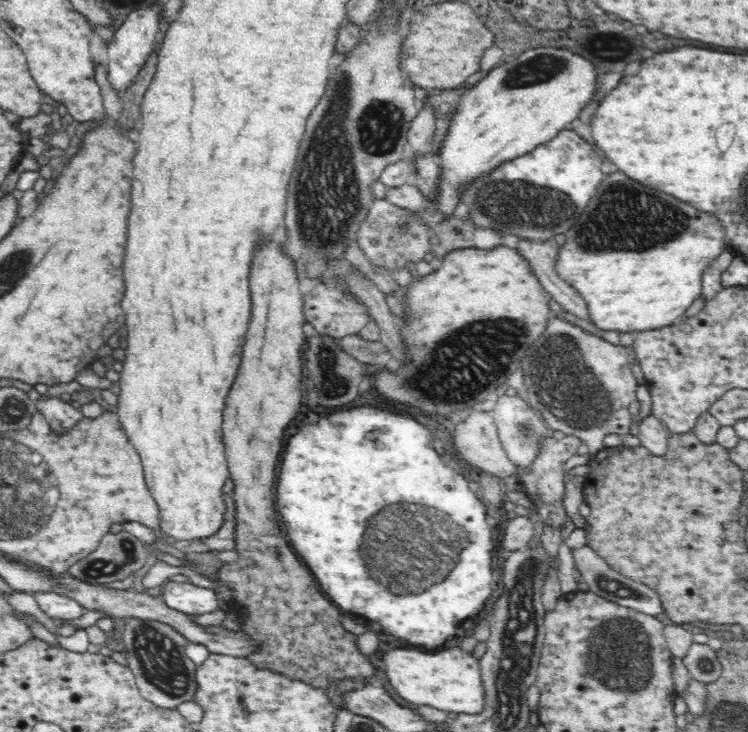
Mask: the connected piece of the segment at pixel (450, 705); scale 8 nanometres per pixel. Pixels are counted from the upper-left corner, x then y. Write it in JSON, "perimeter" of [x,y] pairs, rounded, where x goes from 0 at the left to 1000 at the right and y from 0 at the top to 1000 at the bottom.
{"perimeter":[[[527,885],[511,896],[516,926],[529,943],[535,954],[543,959],[551,959],[556,964],[578,964],[578,967],[599,973],[626,973],[626,975],[639,975],[644,973],[647,964],[647,943],[644,940],[644,926],[642,926],[642,910],[639,902],[631,893],[618,891],[615,885],[607,888],[553,888],[553,885]]]}

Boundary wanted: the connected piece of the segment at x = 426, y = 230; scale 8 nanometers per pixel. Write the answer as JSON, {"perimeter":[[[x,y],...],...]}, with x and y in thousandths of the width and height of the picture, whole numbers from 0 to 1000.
{"perimeter":[[[504,270],[495,280],[488,301],[477,309],[476,329],[489,343],[489,348],[497,354],[497,361],[516,366],[519,372],[540,365],[548,355],[555,358],[566,355],[567,348],[579,340],[580,333],[576,309],[570,302],[555,298],[551,288],[545,286]]]}

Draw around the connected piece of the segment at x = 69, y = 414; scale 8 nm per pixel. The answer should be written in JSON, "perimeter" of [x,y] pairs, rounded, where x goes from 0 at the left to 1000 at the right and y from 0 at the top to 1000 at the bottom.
{"perimeter":[[[53,542],[47,546],[49,563],[67,578],[67,585],[78,593],[88,593],[111,570],[110,564],[82,542]]]}

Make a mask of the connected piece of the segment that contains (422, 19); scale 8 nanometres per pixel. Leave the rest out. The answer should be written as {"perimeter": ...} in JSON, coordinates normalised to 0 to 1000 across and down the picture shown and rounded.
{"perimeter":[[[624,4],[570,8],[548,25],[548,46],[537,63],[537,96],[553,115],[575,126],[614,120],[642,96],[647,68],[659,61],[662,46],[642,30],[642,22]]]}

